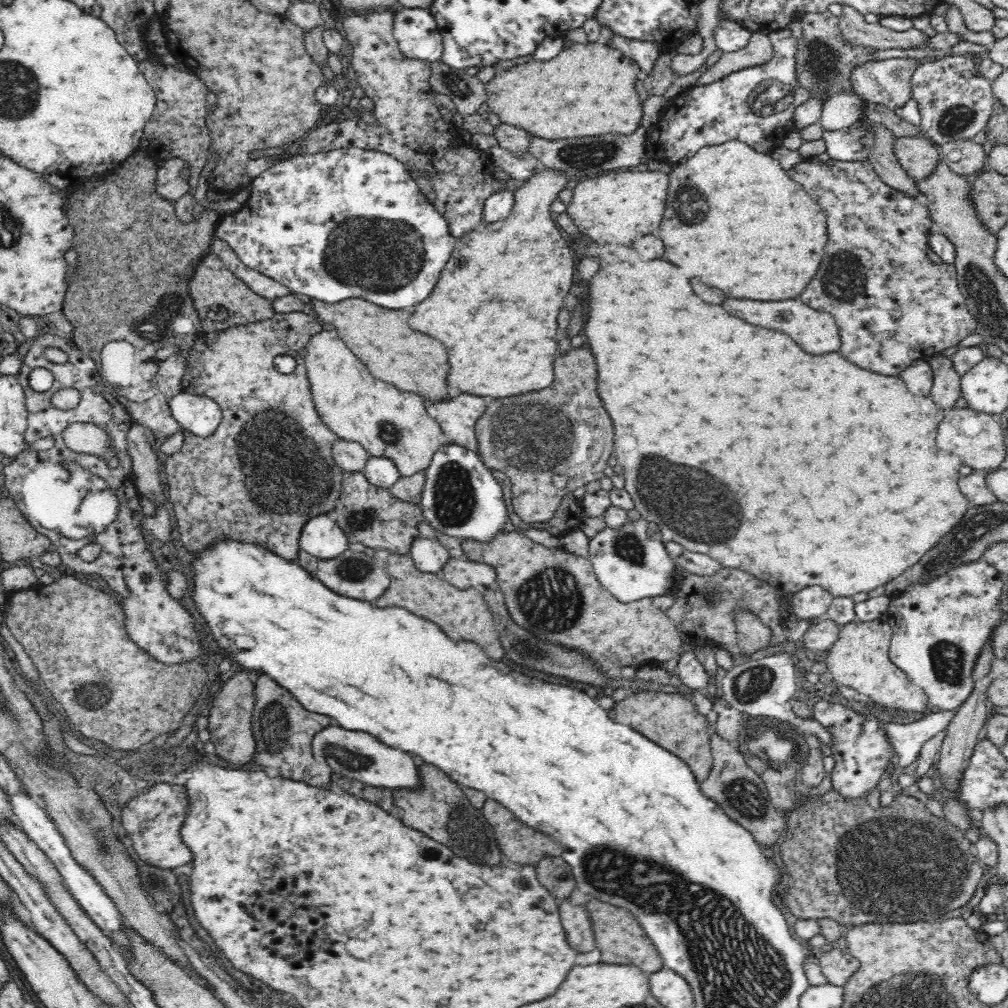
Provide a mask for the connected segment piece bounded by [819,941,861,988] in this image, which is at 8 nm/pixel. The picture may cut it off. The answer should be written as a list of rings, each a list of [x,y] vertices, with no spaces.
[[[843,941],[836,942],[833,950],[820,956],[820,968],[829,984],[844,987],[854,976],[856,970],[860,970],[861,963],[858,958],[843,952]]]

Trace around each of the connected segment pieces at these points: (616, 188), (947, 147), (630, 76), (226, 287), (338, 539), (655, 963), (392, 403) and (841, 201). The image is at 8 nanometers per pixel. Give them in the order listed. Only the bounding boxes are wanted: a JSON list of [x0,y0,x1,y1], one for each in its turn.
[[566,169,669,244],[938,140,987,179],[485,41,642,138],[189,254,276,332],[299,514,349,560],[585,898,664,975],[302,329,448,478],[788,157,976,377]]

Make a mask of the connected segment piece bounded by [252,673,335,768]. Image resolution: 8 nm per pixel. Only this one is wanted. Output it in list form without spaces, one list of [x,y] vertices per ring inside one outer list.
[[[266,673],[254,675],[255,706],[252,714],[252,730],[256,741],[256,752],[252,759],[262,766],[286,768],[292,762],[306,764],[306,758],[310,754],[310,745],[313,736],[319,730],[332,726],[335,721],[326,715],[310,712],[298,702],[294,695],[282,688],[272,677]]]

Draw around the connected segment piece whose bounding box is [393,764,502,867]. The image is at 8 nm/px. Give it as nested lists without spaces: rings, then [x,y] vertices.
[[[422,764],[417,769],[421,778],[421,789],[410,791],[398,787],[393,790],[395,813],[404,825],[422,831],[469,861],[486,863],[492,867],[502,865],[501,850],[498,848],[492,826],[484,818],[481,809],[477,809],[467,800],[463,787],[438,768],[432,768],[430,764]]]

